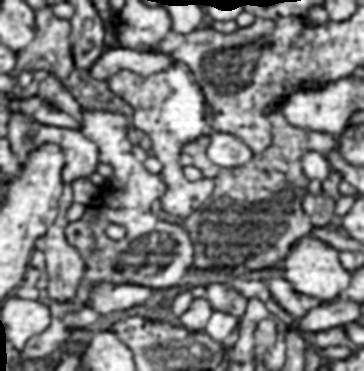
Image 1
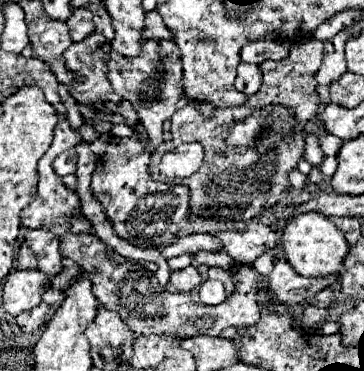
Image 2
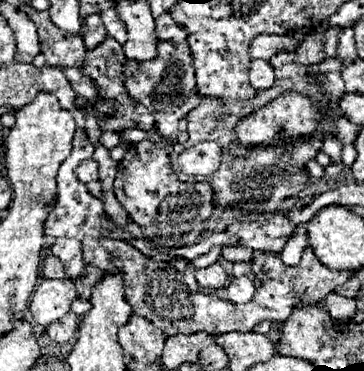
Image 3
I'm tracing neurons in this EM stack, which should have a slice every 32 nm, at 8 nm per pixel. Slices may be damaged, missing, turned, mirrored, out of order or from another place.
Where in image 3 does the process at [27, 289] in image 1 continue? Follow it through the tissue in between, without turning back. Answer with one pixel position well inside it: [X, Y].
[54, 269]

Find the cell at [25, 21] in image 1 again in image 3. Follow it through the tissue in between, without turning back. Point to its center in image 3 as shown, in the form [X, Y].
[1, 43]

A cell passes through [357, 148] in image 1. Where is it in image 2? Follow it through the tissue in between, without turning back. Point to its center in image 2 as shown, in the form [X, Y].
[351, 90]

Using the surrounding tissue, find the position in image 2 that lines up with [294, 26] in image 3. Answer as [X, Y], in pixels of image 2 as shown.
[284, 33]

